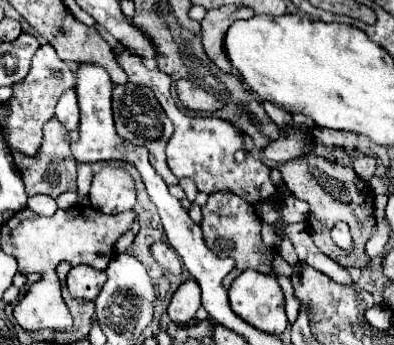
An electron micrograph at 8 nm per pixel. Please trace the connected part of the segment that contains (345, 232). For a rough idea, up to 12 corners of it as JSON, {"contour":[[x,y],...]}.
{"contour":[[345,222],[333,228],[331,238],[339,248],[353,250],[351,232]]}

